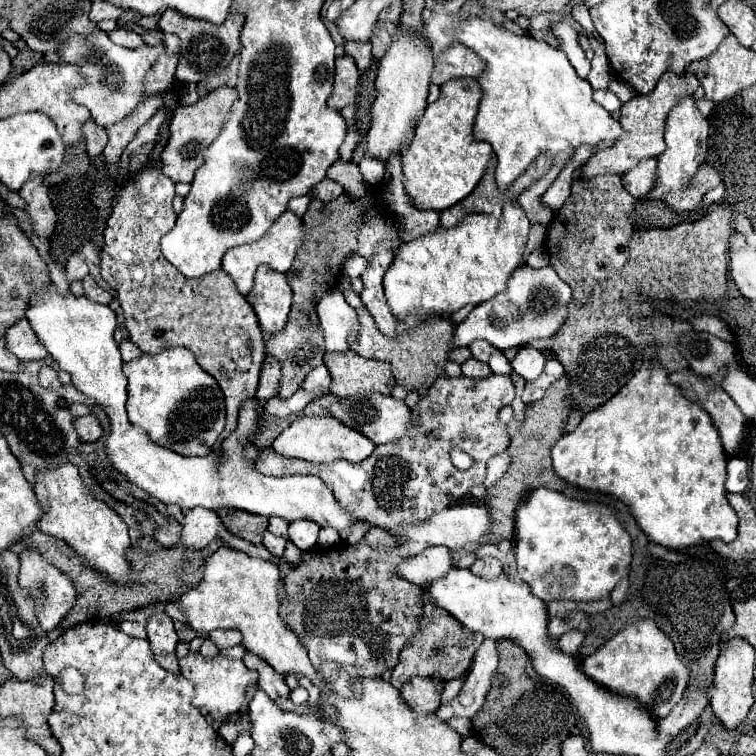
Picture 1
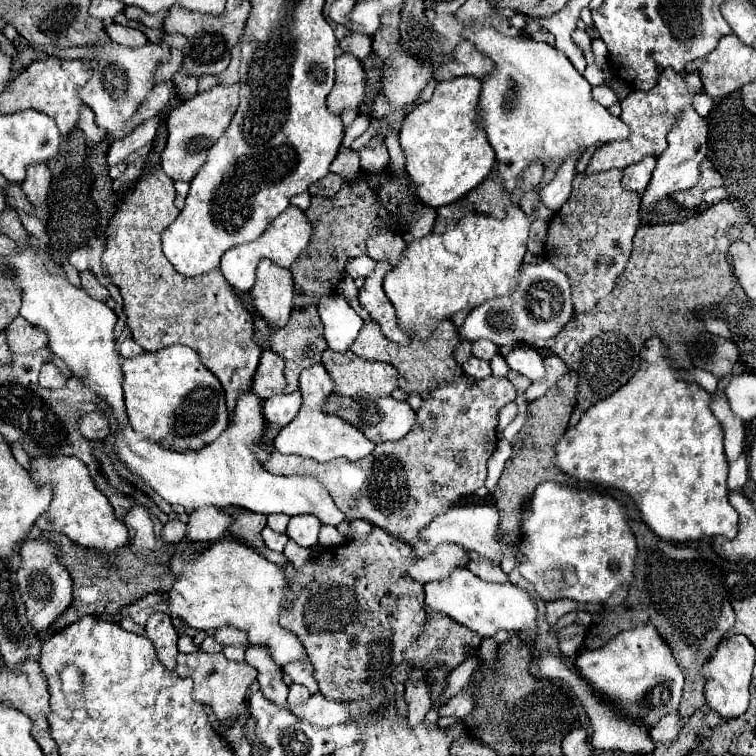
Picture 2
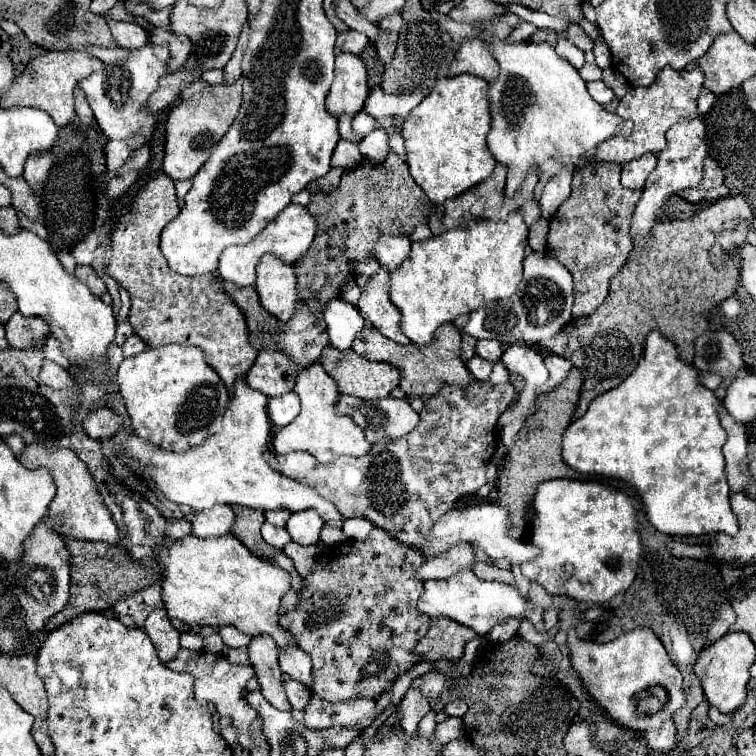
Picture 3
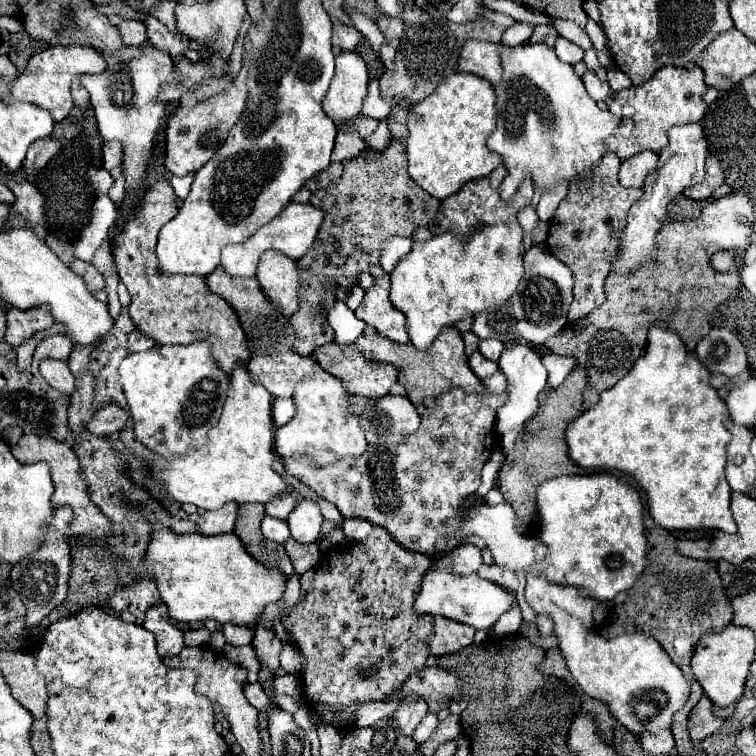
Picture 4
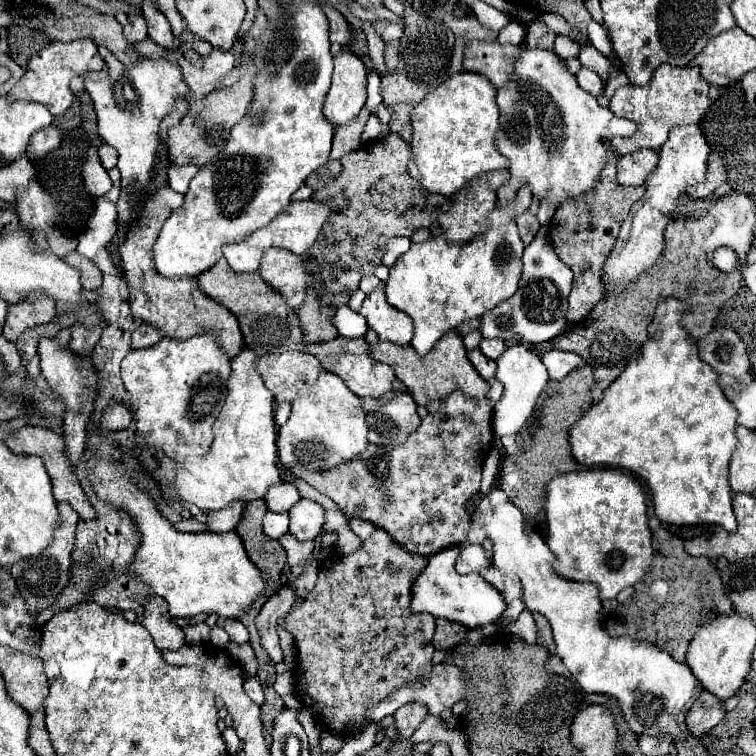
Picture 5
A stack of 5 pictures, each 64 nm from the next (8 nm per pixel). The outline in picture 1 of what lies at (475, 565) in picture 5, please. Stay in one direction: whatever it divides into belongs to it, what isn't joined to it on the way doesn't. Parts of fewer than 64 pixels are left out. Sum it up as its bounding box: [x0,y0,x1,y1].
[396,548,452,586]

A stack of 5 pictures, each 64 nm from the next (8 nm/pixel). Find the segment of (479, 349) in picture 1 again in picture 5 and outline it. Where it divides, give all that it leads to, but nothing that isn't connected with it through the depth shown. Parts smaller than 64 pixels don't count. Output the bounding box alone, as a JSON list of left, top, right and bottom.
[480,338,506,360]

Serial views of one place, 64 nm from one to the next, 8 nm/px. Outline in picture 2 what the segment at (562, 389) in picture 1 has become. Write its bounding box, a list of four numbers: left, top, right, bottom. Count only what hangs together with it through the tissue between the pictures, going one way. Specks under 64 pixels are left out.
[492,374,578,538]

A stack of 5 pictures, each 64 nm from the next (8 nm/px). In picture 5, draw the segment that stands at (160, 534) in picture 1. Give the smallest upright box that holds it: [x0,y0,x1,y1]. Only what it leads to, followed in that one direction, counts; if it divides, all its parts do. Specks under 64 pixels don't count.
[174,518,206,532]

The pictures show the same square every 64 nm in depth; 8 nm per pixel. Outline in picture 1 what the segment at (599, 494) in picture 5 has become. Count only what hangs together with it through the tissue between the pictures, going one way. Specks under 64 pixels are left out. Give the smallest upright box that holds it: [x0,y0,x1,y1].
[514,488,632,604]

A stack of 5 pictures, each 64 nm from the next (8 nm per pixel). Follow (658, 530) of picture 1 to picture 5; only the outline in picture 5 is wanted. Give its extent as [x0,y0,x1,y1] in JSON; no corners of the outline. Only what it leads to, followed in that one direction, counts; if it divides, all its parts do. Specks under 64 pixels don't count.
[570,298,736,532]

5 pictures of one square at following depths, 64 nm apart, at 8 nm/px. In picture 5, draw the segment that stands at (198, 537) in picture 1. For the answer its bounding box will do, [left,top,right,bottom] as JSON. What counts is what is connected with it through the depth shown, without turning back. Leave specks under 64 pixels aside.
[208,502,244,532]

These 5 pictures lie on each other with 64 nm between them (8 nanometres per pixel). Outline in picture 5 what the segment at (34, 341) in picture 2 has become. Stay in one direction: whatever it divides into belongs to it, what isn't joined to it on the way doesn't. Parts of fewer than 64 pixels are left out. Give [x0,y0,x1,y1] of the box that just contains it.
[2,294,56,342]

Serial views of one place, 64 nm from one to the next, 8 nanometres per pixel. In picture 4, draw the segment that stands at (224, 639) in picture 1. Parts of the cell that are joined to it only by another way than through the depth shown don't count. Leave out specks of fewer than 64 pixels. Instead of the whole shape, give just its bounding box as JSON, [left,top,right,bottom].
[222,624,252,646]

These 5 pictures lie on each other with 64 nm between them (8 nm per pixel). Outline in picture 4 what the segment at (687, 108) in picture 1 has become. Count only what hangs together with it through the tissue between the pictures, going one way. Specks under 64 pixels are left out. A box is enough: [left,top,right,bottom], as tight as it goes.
[612,122,708,274]

